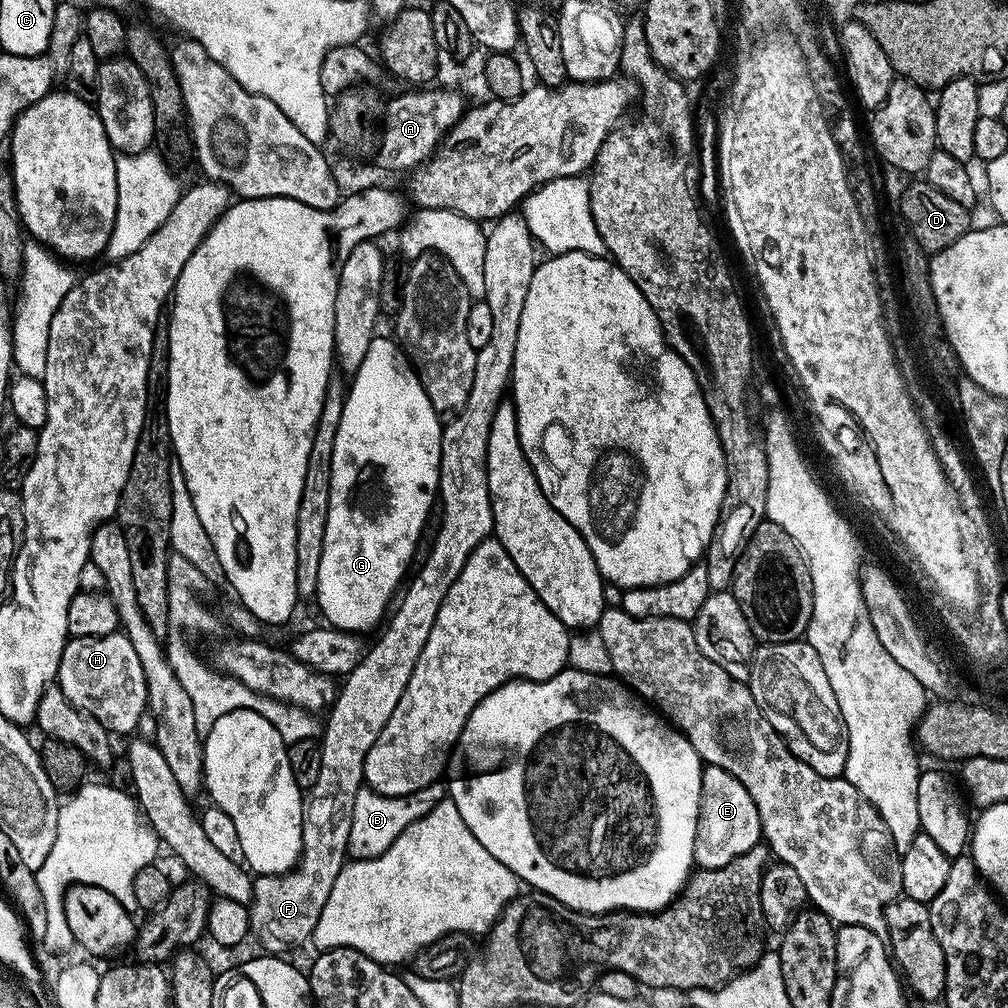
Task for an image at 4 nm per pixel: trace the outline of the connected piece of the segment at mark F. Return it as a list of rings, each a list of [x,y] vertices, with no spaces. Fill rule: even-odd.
[[[513,210],[495,221],[486,234],[486,250],[484,252],[484,290],[483,300],[487,303],[493,316],[493,333],[486,346],[476,349],[474,362],[474,386],[470,386],[470,398],[466,398],[463,408],[451,417],[452,420],[443,425],[442,458],[440,459],[440,490],[438,493],[439,507],[444,507],[444,513],[439,513],[439,528],[437,536],[432,540],[429,556],[415,569],[414,575],[407,581],[394,611],[387,617],[388,629],[377,638],[360,657],[360,664],[343,677],[336,693],[336,701],[327,709],[328,721],[323,721],[322,736],[319,741],[322,754],[322,770],[318,770],[318,779],[314,786],[306,790],[304,809],[302,810],[302,850],[300,860],[289,872],[277,876],[257,875],[252,881],[252,902],[248,908],[248,923],[251,935],[261,944],[263,951],[268,954],[288,954],[291,948],[299,944],[308,944],[312,939],[314,926],[318,926],[318,918],[322,914],[322,906],[326,906],[326,898],[330,898],[330,890],[338,874],[346,863],[346,853],[350,842],[350,822],[354,818],[354,802],[358,790],[364,784],[364,759],[370,754],[370,746],[378,742],[378,734],[382,734],[382,726],[390,722],[390,714],[394,714],[394,706],[398,706],[398,698],[402,698],[402,690],[406,690],[406,682],[410,682],[410,674],[414,674],[414,666],[418,662],[418,654],[422,654],[422,646],[426,646],[426,638],[430,638],[430,630],[434,630],[434,618],[438,618],[438,606],[442,606],[442,598],[454,586],[458,574],[462,574],[462,566],[466,566],[466,558],[480,543],[493,535],[492,507],[490,506],[490,490],[486,482],[486,446],[490,438],[490,422],[494,422],[494,414],[498,406],[505,403],[506,393],[512,379],[512,363],[514,350],[517,348],[518,322],[522,318],[522,308],[525,306],[526,293],[529,290],[533,270],[538,263],[536,243],[529,232],[523,213]]]

